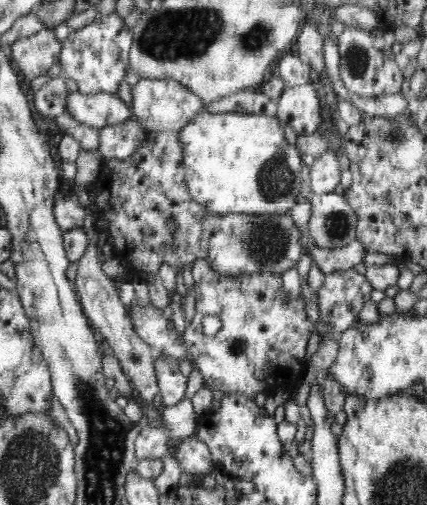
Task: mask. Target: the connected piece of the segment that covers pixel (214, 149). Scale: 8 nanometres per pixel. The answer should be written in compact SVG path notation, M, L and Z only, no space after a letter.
M204 106L197 111L197 115L191 117L189 123L185 124L185 127L181 127L181 129L177 131L177 142L181 144L183 151L184 177L190 195L196 203L204 206L209 211L215 211L215 214L221 214L221 216L227 216L228 214L287 214L290 213L290 210L296 205L296 198L300 195L301 182L303 180L301 153L298 151L296 145L290 145L285 139L283 126L280 124L279 118L276 115L268 116L265 114L233 111L209 113L207 106Z

